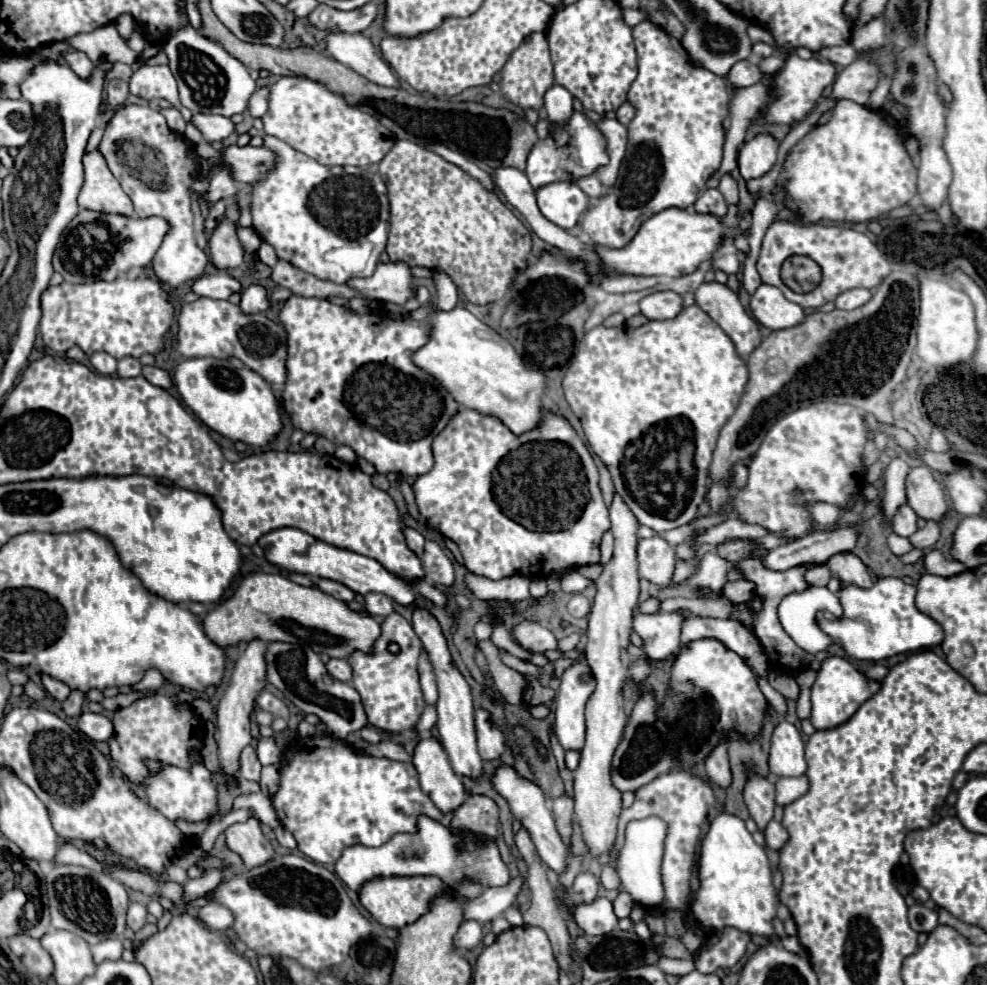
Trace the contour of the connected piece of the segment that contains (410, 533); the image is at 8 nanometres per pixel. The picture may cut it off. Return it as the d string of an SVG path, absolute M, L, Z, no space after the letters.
M403 528L403 534L405 534L405 540L407 540L407 546L409 546L417 556L421 556L421 552L423 552L423 542L425 542L423 534L417 532L417 530L413 530L413 528Z

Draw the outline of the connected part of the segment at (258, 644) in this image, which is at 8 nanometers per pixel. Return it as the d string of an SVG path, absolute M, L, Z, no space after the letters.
M251 640L249 642L243 656L235 662L229 688L227 688L227 692L221 698L219 708L217 708L217 750L219 750L219 760L221 760L223 774L229 780L237 778L239 754L253 740L251 732L249 732L251 710L255 708L257 694L263 690L263 686L267 682L265 680L265 650L267 650L267 642L263 642L263 640Z

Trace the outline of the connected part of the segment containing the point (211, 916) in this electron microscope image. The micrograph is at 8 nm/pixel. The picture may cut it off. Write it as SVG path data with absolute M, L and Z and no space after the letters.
M209 902L207 906L199 908L197 918L199 918L207 928L219 930L219 932L227 930L227 928L233 924L233 914L231 914L227 908L215 904L215 902Z

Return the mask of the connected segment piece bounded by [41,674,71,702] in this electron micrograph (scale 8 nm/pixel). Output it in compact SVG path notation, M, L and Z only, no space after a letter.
M43 674L41 680L43 680L45 690L47 690L55 700L59 700L59 702L63 702L63 700L69 696L69 692L71 692L71 688L69 688L67 684L63 684L63 682L59 682L59 680L53 680L53 678L47 676L47 674Z

